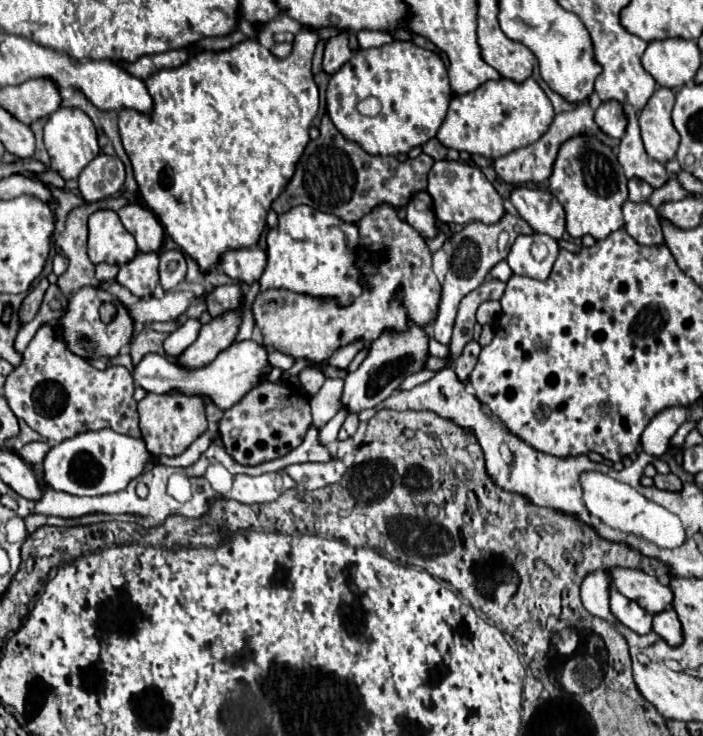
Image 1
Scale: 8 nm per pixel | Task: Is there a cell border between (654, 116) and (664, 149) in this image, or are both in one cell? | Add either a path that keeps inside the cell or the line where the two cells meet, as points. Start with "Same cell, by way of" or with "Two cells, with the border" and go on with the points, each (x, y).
Same cell, by way of (662, 131)

